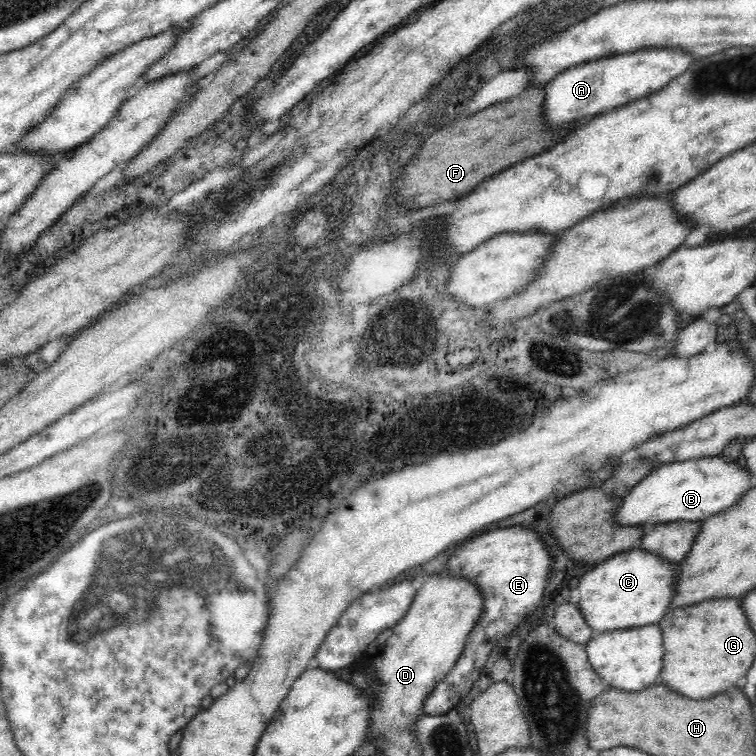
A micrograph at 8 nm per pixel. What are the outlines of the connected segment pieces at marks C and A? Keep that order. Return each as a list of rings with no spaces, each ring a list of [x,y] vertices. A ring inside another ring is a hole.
[[[632,548],[616,553],[584,572],[584,576],[576,584],[574,599],[586,625],[594,634],[658,624],[667,613],[673,593],[676,592],[677,574],[677,564],[668,563],[653,552]]]
[[[642,49],[634,53],[614,54],[597,61],[582,62],[562,71],[546,83],[543,103],[543,124],[562,129],[579,120],[589,120],[605,112],[659,91],[679,74],[690,70],[697,62],[680,49]]]

